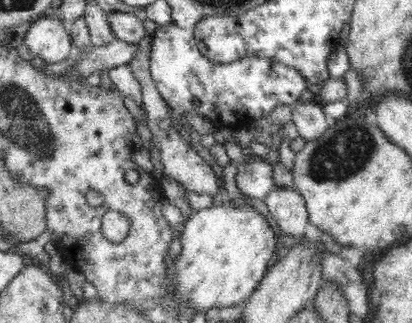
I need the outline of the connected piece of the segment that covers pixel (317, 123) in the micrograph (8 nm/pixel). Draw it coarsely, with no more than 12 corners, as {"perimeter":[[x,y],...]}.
{"perimeter":[[298,99],[292,119],[306,142],[318,139],[331,120],[318,101]]}

